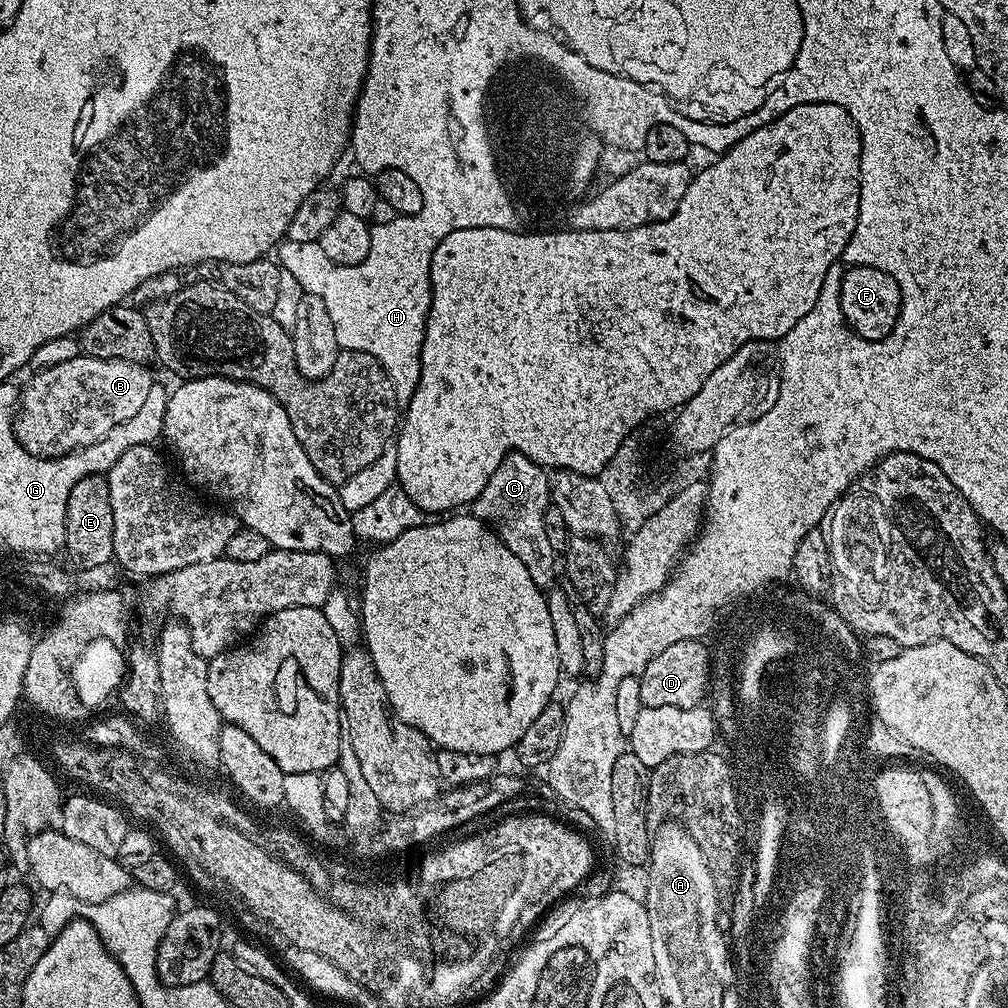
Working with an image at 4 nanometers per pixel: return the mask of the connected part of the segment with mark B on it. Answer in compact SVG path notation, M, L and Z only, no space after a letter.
M81 355L78 358L70 358L70 362L61 362L58 366L50 366L49 368L41 368L39 371L35 373L36 377L33 378L32 381L29 382L28 385L23 385L20 399L18 401L18 409L20 408L20 413L15 413L14 416L14 431L16 433L16 440L19 442L22 447L24 447L30 454L34 454L35 456L46 456L46 457L54 457L54 456L64 456L68 452L74 451L76 448L85 448L86 446L90 446L94 442L98 442L103 436L106 434L110 434L110 430L114 430L114 426L118 426L118 422L126 422L130 418L134 418L134 414L138 414L138 410L142 410L142 402L146 402L146 394L150 394L150 386L154 382L154 376L151 376L148 373L149 369L142 364L135 364L134 362L122 362L121 360L103 360L102 358L94 358L93 356Z

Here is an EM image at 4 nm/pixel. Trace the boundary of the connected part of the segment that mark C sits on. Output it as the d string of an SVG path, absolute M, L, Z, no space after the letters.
M507 452L498 470L490 474L490 482L482 486L482 494L470 506L470 515L488 525L513 554L522 558L522 566L542 590L551 589L552 579L558 576L558 553L551 548L550 538L546 538L544 518L550 506L549 477L545 469L522 453Z

